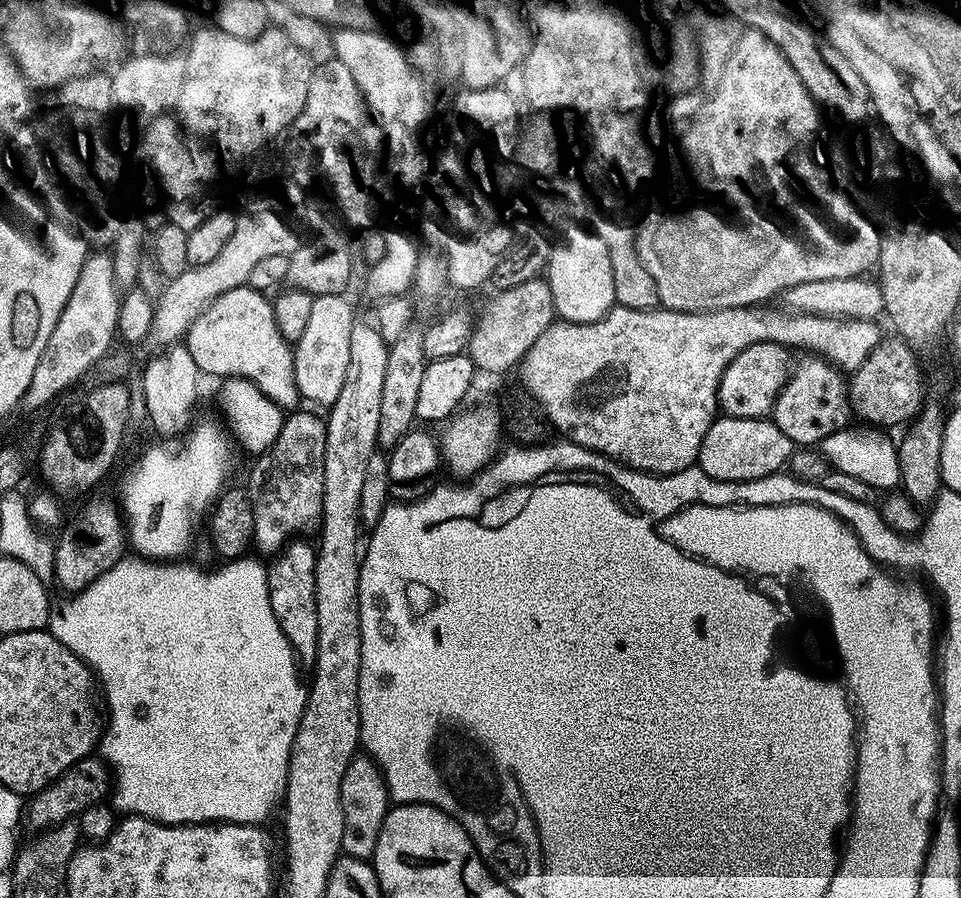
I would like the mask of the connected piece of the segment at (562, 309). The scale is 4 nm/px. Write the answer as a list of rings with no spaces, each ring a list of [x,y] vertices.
[[[567,228],[563,229],[564,237],[555,241],[546,273],[554,310],[561,321],[570,324],[593,324],[601,320],[616,304],[610,254],[599,231]]]

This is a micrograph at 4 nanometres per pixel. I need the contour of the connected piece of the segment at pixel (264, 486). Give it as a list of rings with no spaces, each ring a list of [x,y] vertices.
[[[300,411],[285,415],[282,430],[278,430],[278,438],[274,438],[272,445],[255,457],[256,465],[246,483],[253,514],[252,542],[255,551],[260,551],[265,558],[275,556],[289,540],[308,534],[304,532],[315,533],[324,519],[324,455],[328,425],[314,413]]]

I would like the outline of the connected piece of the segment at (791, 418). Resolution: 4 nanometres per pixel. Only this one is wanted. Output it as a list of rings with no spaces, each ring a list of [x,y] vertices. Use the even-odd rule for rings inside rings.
[[[804,354],[801,357],[795,361],[784,389],[776,395],[770,419],[796,446],[819,446],[830,434],[849,427],[853,419],[848,400],[849,381],[841,369],[823,356]]]

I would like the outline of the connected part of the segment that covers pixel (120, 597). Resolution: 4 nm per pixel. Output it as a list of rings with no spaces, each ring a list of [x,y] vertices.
[[[128,556],[116,563],[105,576],[99,576],[89,588],[85,588],[83,592],[75,593],[60,609],[55,609],[54,615],[50,620],[50,631],[54,638],[58,638],[58,642],[62,642],[62,646],[74,653],[78,659],[84,661],[89,668],[92,669],[99,687],[102,689],[103,699],[106,701],[106,727],[104,734],[100,738],[98,745],[99,755],[105,764],[110,766],[111,775],[114,777],[114,787],[110,792],[110,804],[117,813],[131,814],[134,816],[145,816],[147,820],[158,820],[161,824],[211,824],[213,822],[223,822],[226,824],[255,824],[263,825],[264,819],[272,812],[272,807],[281,803],[282,797],[286,791],[288,782],[288,764],[292,747],[294,746],[294,738],[296,731],[300,725],[300,719],[304,713],[304,701],[306,699],[305,685],[300,685],[300,676],[296,673],[298,669],[298,661],[293,653],[292,648],[286,642],[286,638],[282,634],[282,630],[278,626],[278,622],[274,618],[274,610],[270,610],[270,598],[268,597],[268,574],[267,571],[256,569],[255,562],[250,556],[240,557],[238,560],[229,560],[221,563],[221,568],[216,568],[212,572],[202,572],[201,567],[195,566],[191,568],[185,562],[161,562],[145,560],[143,557]]]

